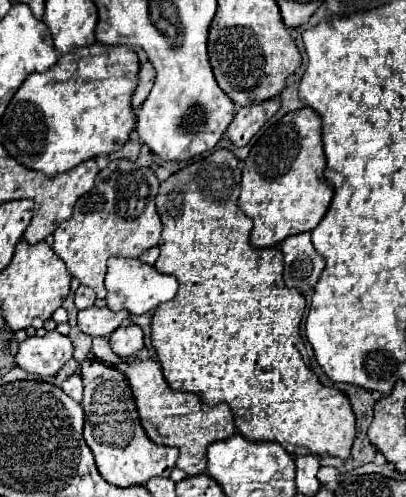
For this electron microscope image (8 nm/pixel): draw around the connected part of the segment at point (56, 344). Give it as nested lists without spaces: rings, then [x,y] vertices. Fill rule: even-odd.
[[[48,331],[44,337],[28,337],[20,343],[16,355],[16,365],[24,371],[40,377],[54,377],[56,371],[72,359],[74,345],[66,335],[58,331]]]

